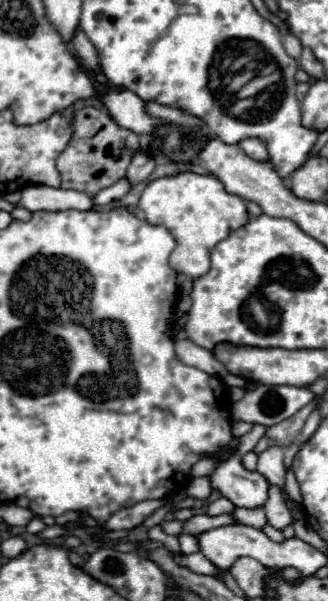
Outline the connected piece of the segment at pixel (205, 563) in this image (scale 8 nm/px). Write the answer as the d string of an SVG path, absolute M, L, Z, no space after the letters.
M200 551L192 555L184 555L184 557L172 557L172 559L178 565L184 565L186 569L192 569L194 573L200 573L200 575L214 575L214 577L222 575L222 571L216 569L216 565L212 565Z

